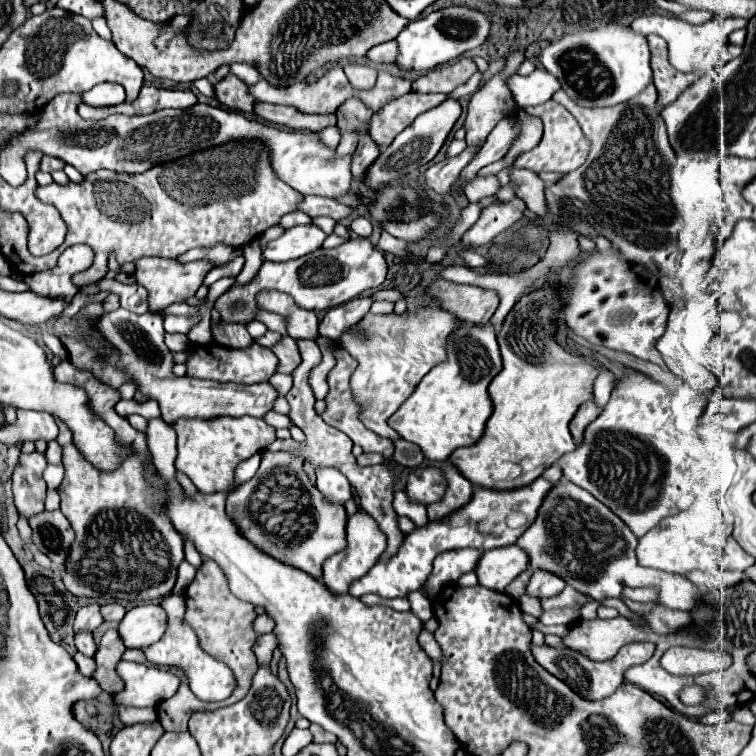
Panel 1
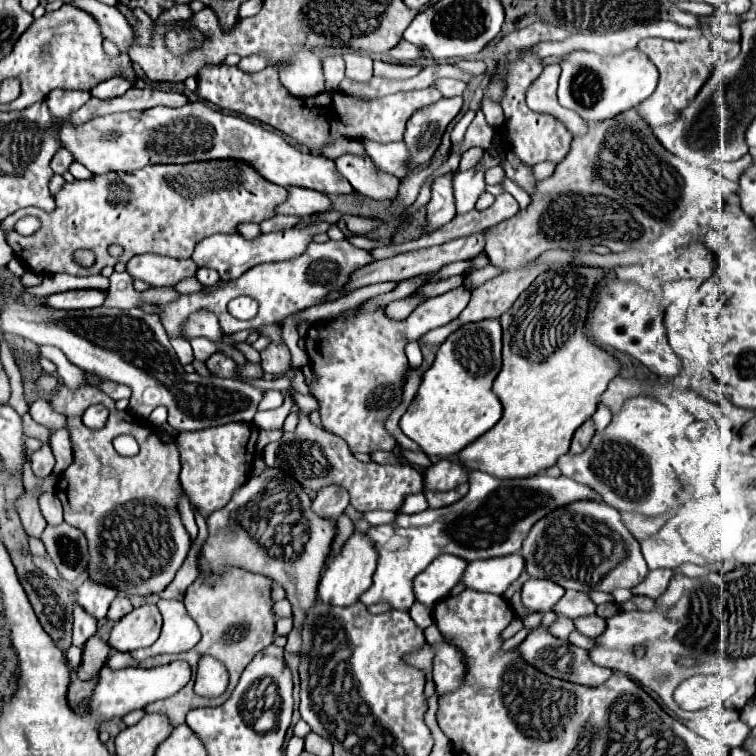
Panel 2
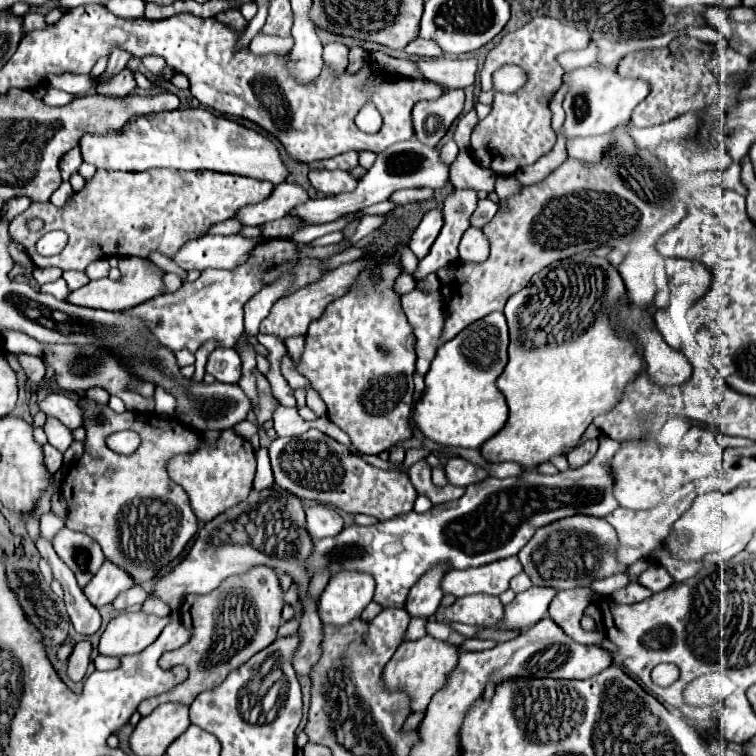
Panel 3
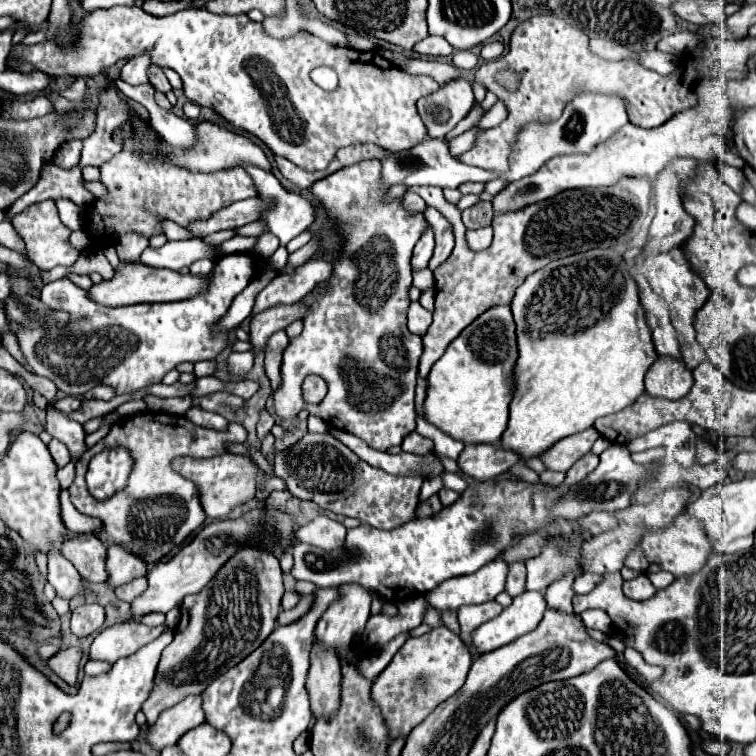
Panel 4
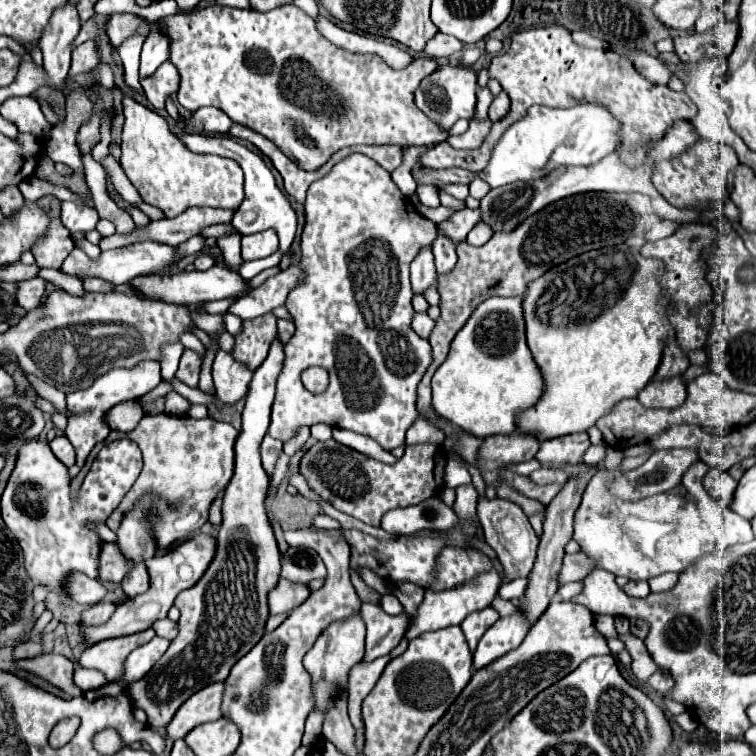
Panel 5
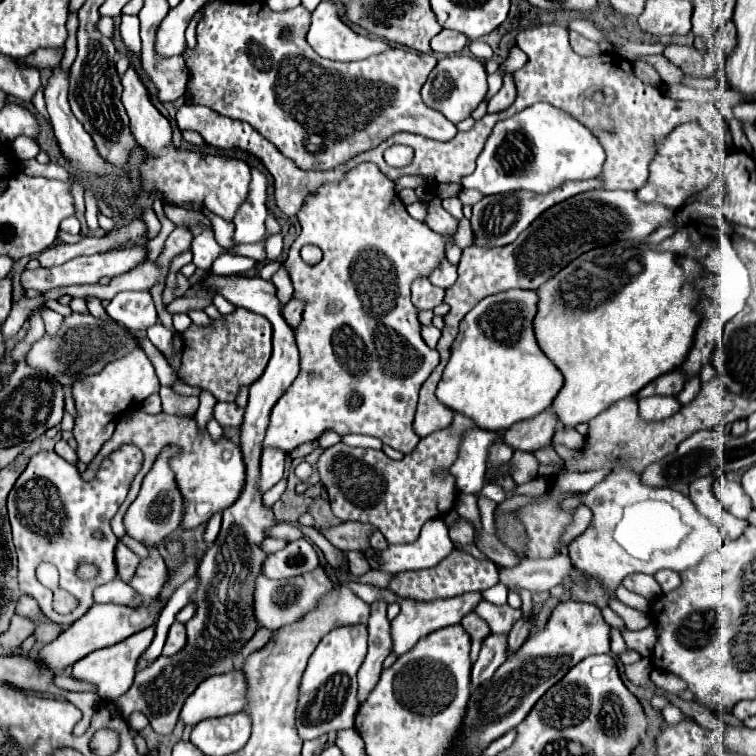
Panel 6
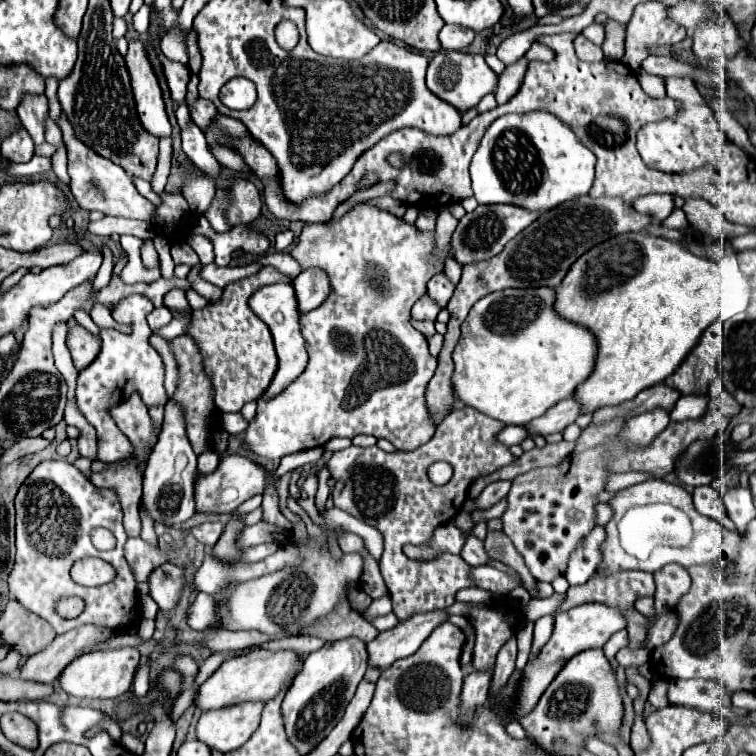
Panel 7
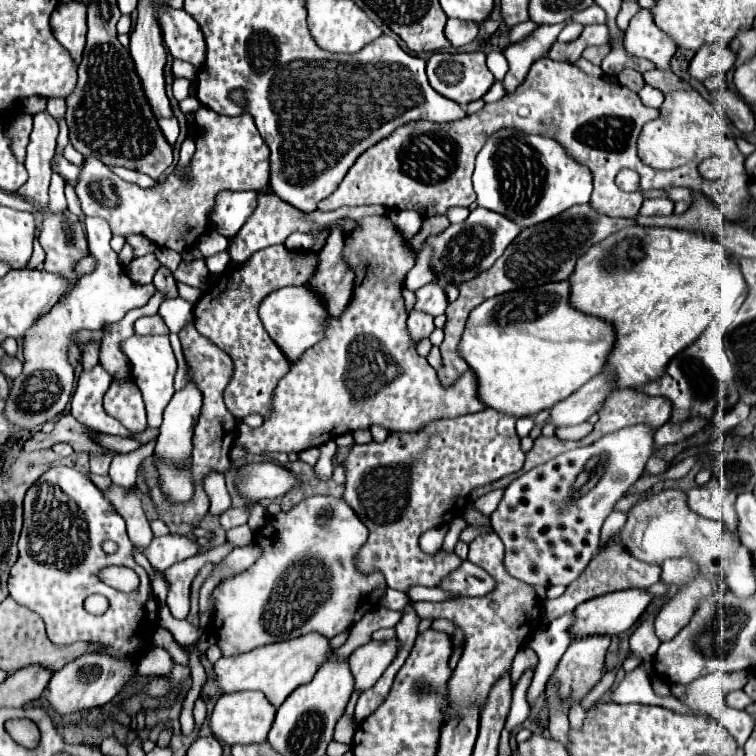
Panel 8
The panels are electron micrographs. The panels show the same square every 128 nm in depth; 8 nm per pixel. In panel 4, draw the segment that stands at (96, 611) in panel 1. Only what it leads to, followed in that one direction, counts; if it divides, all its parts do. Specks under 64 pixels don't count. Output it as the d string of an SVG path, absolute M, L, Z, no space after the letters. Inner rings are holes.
M110 546L106 556L106 572L108 572L106 584L110 584L112 588L118 588L122 584L128 584L144 576L146 564L142 560L136 560L136 556L132 556L130 552L124 552L124 548Z

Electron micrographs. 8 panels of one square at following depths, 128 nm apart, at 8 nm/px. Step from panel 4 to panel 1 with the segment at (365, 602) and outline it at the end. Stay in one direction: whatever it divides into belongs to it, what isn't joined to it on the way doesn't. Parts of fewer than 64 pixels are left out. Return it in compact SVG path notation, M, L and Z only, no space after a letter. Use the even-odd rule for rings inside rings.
M358 508L358 512L348 518L346 532L348 532L348 546L346 546L346 550L330 556L324 562L324 566L322 566L322 570L324 570L322 580L336 594L346 594L348 592L348 584L358 580L358 578L362 578L376 564L378 556L386 550L386 536L384 536L384 532L378 528L376 520L362 508Z

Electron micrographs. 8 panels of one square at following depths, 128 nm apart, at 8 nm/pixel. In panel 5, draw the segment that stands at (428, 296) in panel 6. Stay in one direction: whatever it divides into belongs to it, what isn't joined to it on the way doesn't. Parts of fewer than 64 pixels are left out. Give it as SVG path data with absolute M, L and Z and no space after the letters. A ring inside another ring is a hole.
M424 246L418 256L410 264L410 280L412 290L422 294L428 286L436 286L436 268L434 268L434 254L432 246Z

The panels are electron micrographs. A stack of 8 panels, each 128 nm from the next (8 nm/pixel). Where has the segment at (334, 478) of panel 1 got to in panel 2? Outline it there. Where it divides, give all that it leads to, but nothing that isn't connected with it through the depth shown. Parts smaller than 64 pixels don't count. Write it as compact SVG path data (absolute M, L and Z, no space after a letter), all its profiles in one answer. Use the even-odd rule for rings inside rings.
M330 484L326 488L320 488L316 500L312 502L312 510L320 516L328 516L332 520L338 520L338 516L346 510L350 504L350 494L336 484Z

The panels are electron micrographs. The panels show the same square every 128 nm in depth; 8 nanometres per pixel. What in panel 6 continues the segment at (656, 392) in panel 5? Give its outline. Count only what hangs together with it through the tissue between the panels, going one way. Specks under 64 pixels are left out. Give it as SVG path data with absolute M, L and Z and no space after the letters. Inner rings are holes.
M648 396L638 400L640 416L648 422L664 420L672 416L676 410L680 410L680 402L676 396Z

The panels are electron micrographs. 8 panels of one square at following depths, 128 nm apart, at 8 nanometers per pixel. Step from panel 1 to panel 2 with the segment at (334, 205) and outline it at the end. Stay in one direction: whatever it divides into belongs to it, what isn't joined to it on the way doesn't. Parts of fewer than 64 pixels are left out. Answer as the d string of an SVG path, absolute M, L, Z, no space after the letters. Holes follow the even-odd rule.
M288 188L288 200L280 204L278 214L296 214L300 218L310 218L312 214L328 212L332 202L326 194L304 188Z

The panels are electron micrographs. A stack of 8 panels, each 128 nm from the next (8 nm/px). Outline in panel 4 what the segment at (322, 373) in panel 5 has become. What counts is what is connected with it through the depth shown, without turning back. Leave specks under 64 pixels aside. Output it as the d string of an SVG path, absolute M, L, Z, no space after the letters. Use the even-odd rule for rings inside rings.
M306 376L302 382L302 398L308 404L320 404L326 396L326 382L320 376Z

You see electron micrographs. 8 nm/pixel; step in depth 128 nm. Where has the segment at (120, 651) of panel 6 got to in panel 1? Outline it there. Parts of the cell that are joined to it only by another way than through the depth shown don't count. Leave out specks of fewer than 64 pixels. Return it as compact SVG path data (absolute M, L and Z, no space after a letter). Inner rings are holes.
M142 604L126 612L118 632L128 648L146 648L164 636L166 624L168 616L161 604Z

